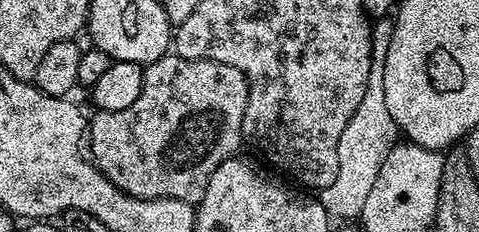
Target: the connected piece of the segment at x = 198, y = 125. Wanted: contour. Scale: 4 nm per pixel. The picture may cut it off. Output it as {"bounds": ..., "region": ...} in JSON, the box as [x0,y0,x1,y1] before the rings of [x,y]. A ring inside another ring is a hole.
{"bounds":[90,54,248,205],"region":[[[174,54],[162,56],[144,67],[141,94],[133,106],[116,112],[99,110],[94,113],[95,117],[90,117],[90,155],[99,169],[124,192],[144,198],[164,196],[194,205],[206,194],[211,175],[238,153],[235,151],[239,143],[245,140],[243,119],[247,113],[248,91],[245,74],[233,66],[212,60],[186,60]]]}

